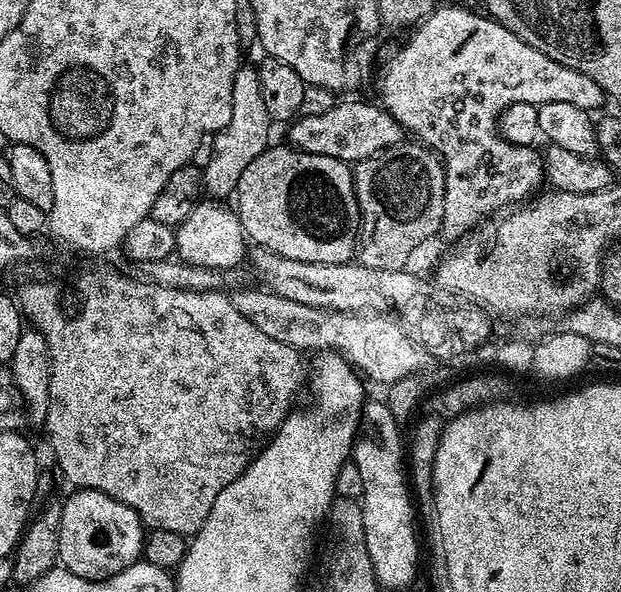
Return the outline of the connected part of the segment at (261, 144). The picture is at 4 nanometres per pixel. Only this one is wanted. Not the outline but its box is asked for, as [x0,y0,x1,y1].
[202,65,273,200]

